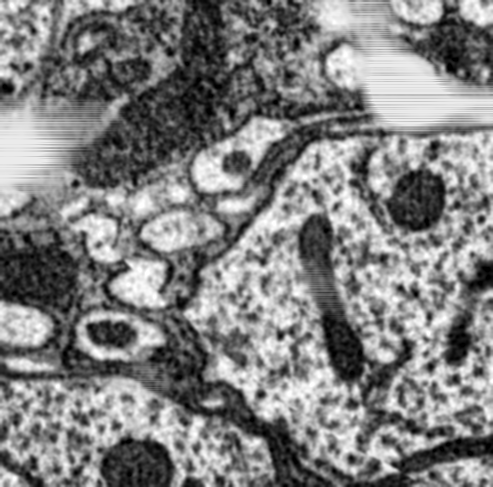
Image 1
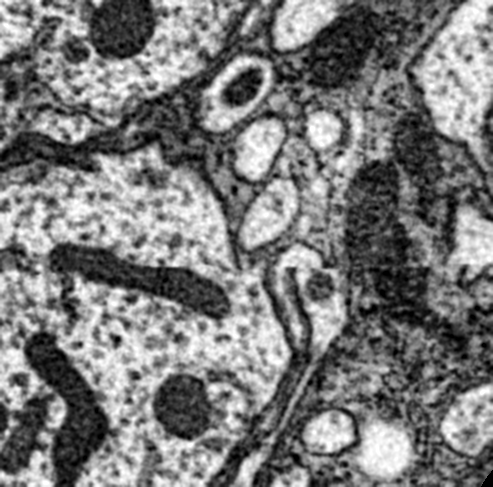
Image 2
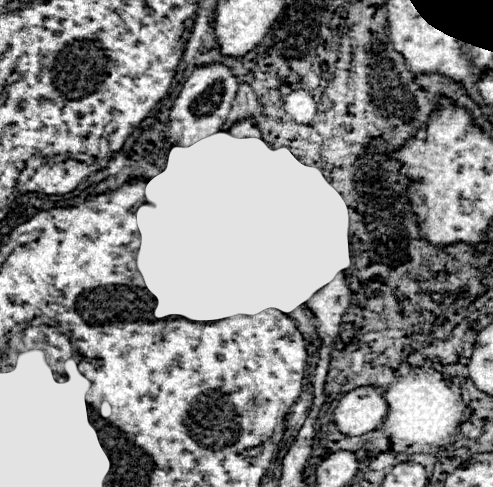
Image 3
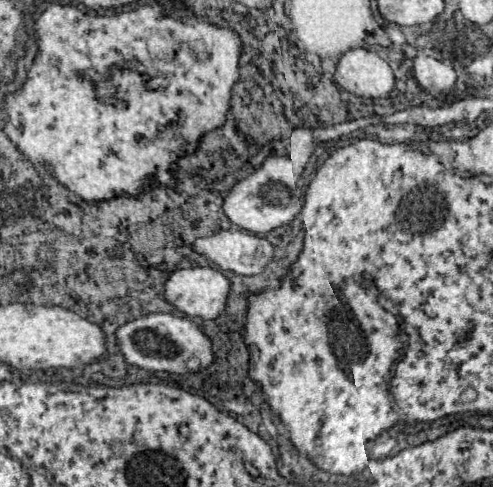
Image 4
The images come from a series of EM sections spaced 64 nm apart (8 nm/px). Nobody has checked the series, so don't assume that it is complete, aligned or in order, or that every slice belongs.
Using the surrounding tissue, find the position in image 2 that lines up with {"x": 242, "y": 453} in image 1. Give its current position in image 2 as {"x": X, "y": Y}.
{"x": 75, "y": 115}

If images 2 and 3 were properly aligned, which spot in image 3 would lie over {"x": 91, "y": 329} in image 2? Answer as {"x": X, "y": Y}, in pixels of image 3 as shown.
{"x": 108, "y": 372}

